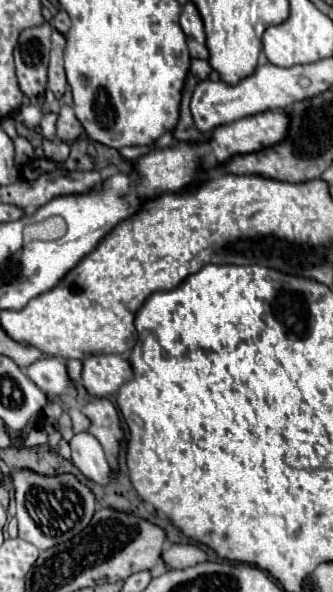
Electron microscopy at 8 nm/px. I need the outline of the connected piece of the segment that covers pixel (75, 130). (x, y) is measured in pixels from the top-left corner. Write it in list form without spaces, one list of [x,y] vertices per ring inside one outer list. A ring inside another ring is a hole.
[[[61,107],[59,117],[57,117],[57,137],[65,143],[73,143],[79,135],[83,133],[81,123],[73,115],[71,107]]]

